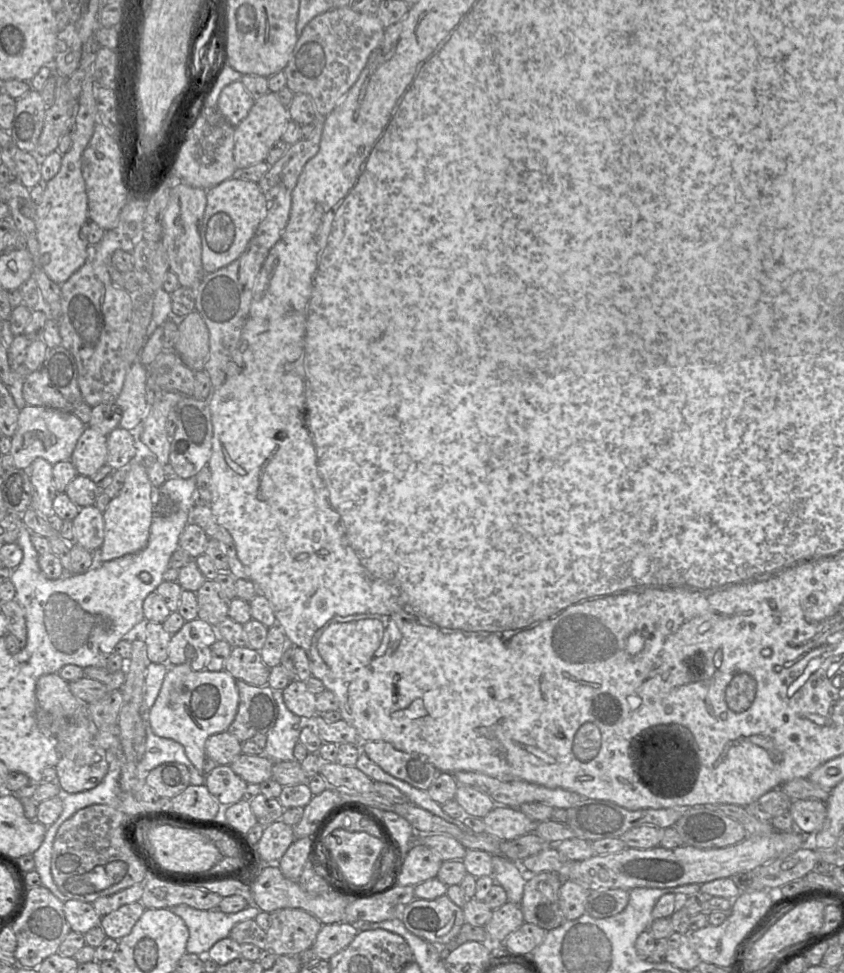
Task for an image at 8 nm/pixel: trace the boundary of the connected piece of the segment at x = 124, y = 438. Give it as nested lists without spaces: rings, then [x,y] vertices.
[[[119,426],[107,436],[106,464],[112,468],[125,467],[139,455],[140,446],[134,432]]]

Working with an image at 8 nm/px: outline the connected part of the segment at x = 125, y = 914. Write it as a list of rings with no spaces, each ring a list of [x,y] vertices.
[[[141,902],[125,904],[117,910],[102,916],[100,927],[107,937],[119,940],[131,932],[144,910],[145,907]]]

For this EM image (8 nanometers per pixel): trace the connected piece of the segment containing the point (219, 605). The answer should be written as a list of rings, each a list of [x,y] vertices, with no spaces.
[[[207,579],[196,591],[198,600],[198,618],[212,626],[217,626],[228,617],[228,600],[215,580]]]

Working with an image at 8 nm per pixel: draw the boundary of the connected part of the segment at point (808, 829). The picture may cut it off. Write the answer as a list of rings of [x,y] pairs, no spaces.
[[[818,799],[793,800],[789,811],[795,829],[806,836],[813,836],[822,828],[827,814],[826,803]]]

